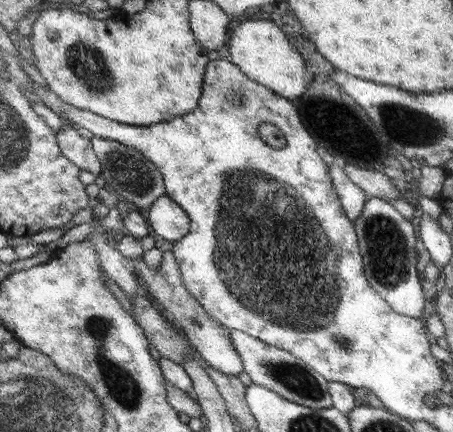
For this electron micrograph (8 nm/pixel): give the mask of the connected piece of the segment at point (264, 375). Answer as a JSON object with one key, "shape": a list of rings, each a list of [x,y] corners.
{"shape":[[[227,328],[230,333],[230,339],[234,349],[240,355],[240,359],[244,364],[244,371],[252,383],[259,384],[263,388],[276,392],[285,400],[290,400],[295,404],[312,408],[312,409],[326,409],[333,407],[333,401],[329,394],[329,382],[326,381],[320,374],[304,361],[299,360],[298,357],[291,354],[282,348],[268,346],[255,339],[253,336],[246,334],[234,328]]]}

